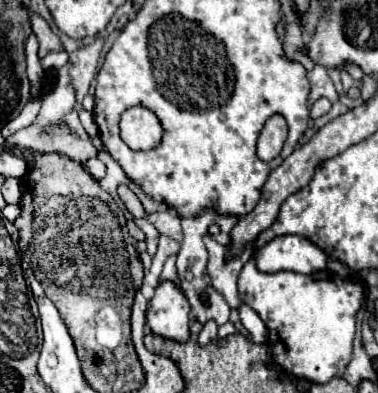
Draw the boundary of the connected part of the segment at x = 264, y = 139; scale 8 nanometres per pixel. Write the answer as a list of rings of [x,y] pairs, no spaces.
[[[282,115],[270,117],[258,137],[258,157],[262,161],[272,161],[274,157],[278,157],[286,137],[288,137],[286,119]]]

